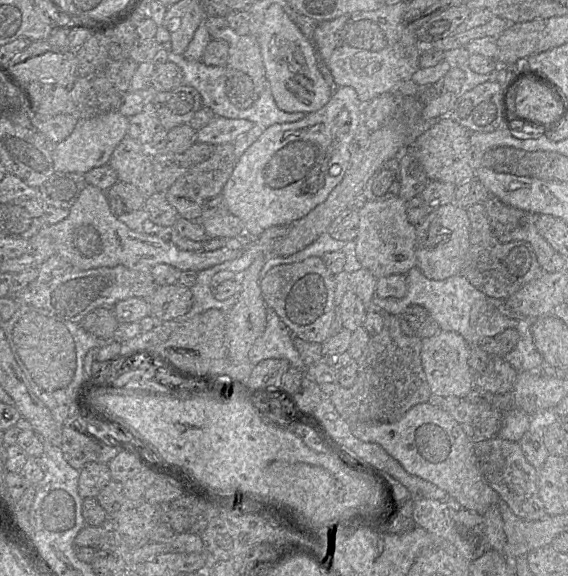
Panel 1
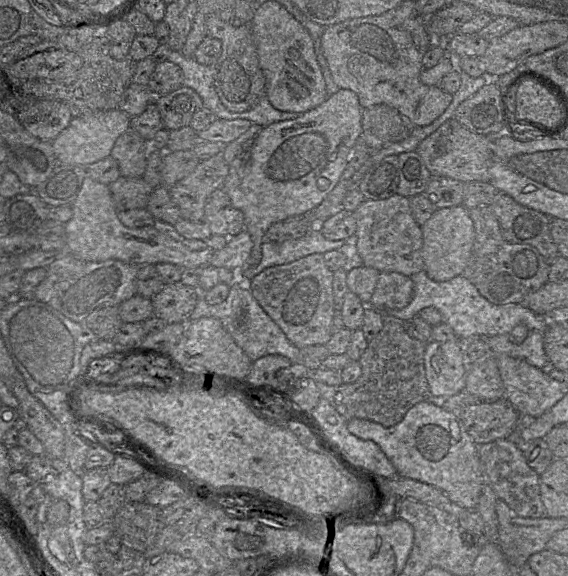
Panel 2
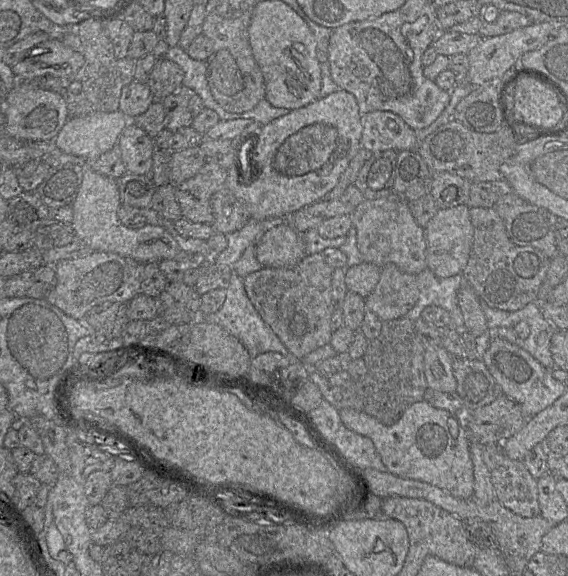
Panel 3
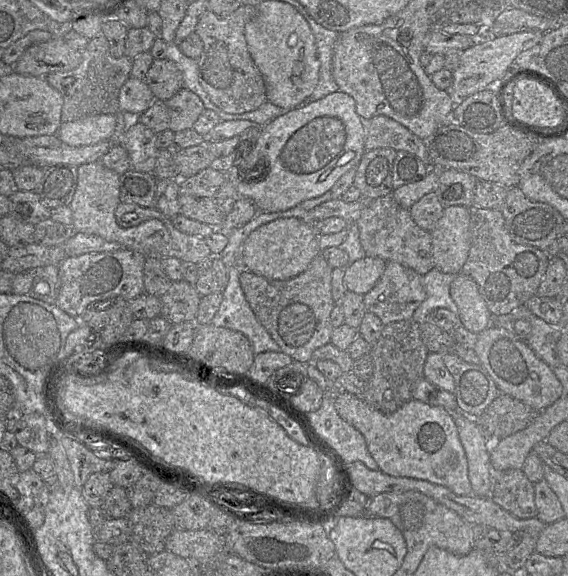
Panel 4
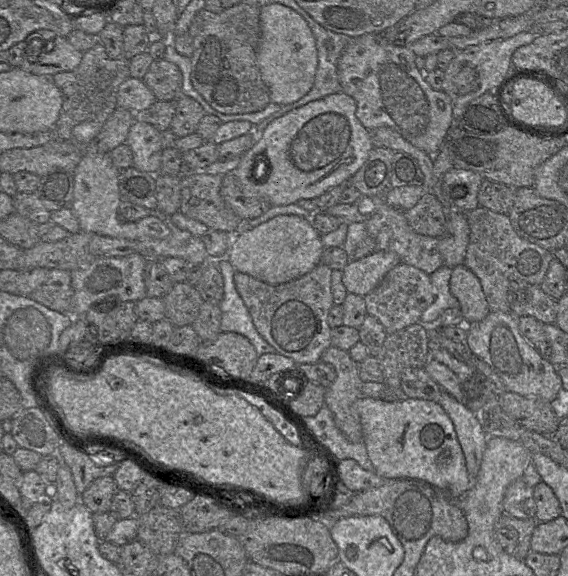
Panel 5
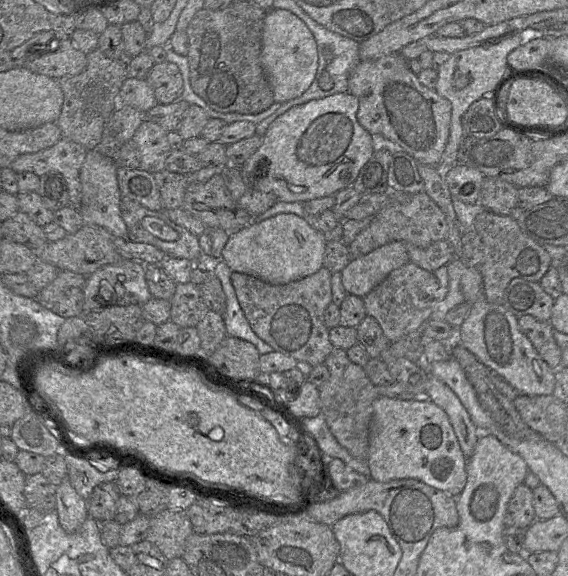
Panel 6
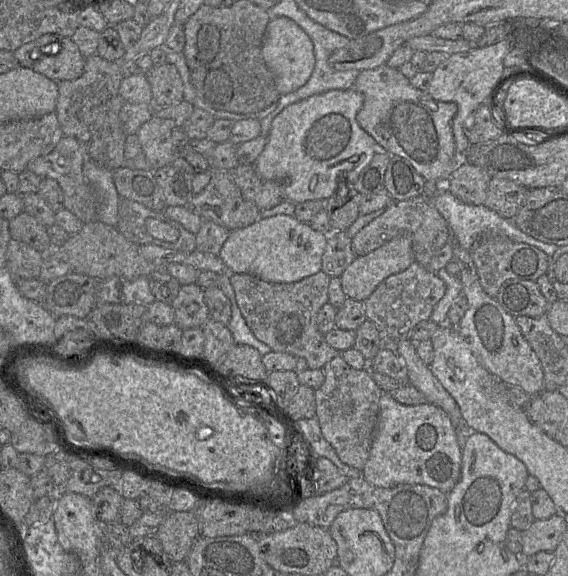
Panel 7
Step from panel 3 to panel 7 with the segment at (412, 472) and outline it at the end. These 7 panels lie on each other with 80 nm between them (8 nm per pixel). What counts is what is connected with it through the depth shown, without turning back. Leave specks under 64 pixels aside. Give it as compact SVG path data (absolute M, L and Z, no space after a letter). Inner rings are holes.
M383 392L379 401L376 430L362 477L371 485L390 488L401 484L424 484L449 493L461 476L462 443L444 410L431 403L407 406L398 403L389 392Z

